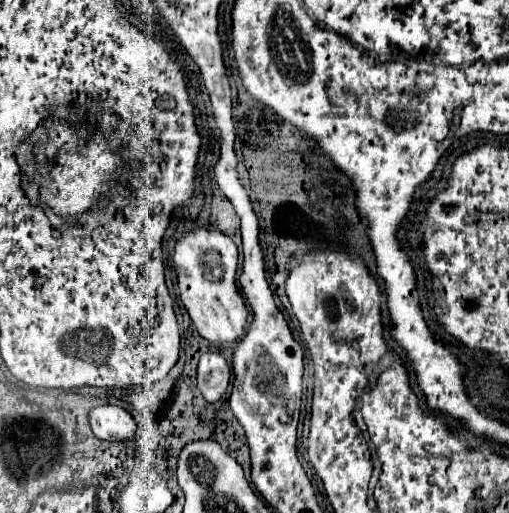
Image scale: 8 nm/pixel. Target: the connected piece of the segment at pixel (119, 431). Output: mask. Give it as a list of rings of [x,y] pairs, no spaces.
[[[96,406],[90,412],[90,424],[94,434],[106,442],[128,440],[136,432],[132,416],[118,406]]]

